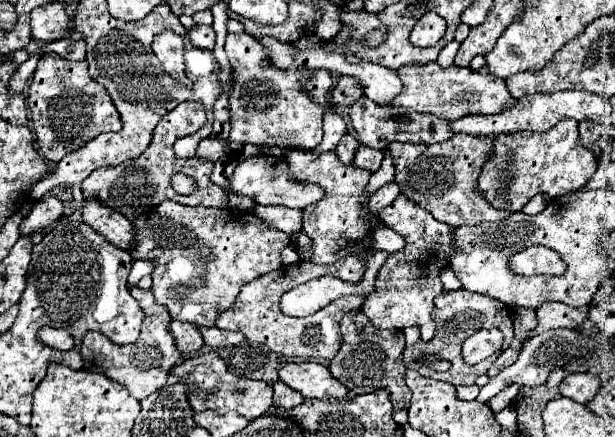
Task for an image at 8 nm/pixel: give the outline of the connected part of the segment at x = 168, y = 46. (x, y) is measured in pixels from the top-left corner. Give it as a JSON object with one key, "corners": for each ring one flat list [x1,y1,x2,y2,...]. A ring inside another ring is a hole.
{"corners":[[170,30,160,32,154,38,152,50,158,56,160,64,164,66,164,72,168,76,172,76,176,82,180,82,184,86,194,84,184,72,184,60,182,60,182,56,184,56,184,40,176,32,170,32]]}

